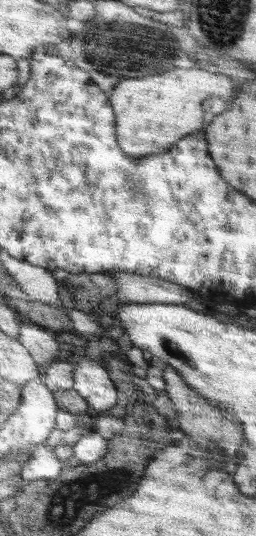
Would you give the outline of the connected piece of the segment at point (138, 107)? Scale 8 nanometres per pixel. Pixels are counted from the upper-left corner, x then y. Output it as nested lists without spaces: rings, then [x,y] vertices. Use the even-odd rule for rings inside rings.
[[[184,62],[181,63],[181,68],[123,80],[109,95],[110,104],[114,108],[118,144],[123,146],[122,152],[135,161],[150,155],[163,155],[183,136],[203,130],[207,98],[219,96],[229,100],[233,92],[235,86],[231,77],[199,67],[187,68]]]

